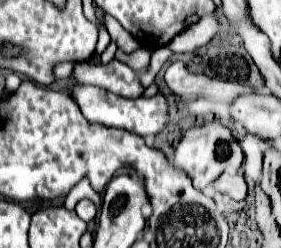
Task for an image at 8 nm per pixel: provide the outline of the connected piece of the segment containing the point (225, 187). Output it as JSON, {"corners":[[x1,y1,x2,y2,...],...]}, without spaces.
{"corners":[[239,173,223,175,217,183,219,183,219,191,227,193,235,201,243,201,247,197,247,183]]}

